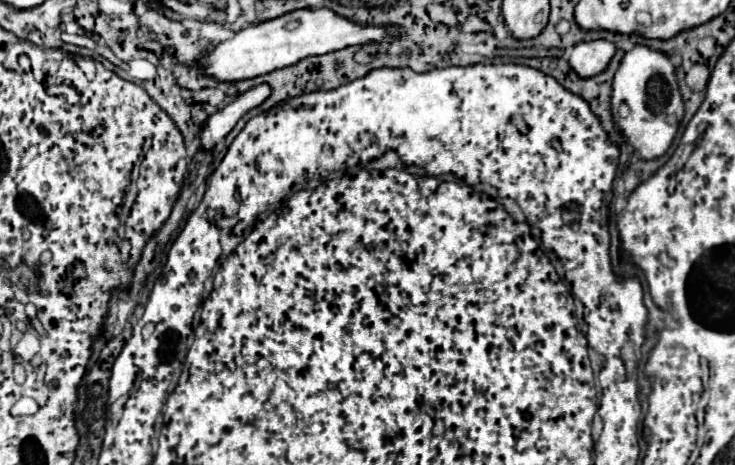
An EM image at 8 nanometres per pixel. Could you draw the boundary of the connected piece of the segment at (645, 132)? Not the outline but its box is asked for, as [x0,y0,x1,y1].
[612,47,684,159]

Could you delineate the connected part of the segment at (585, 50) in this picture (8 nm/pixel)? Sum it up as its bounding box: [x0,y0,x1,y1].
[570,39,616,79]

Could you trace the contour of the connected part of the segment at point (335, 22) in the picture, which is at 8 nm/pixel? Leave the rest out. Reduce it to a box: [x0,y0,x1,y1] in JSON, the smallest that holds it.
[200,9,384,81]

